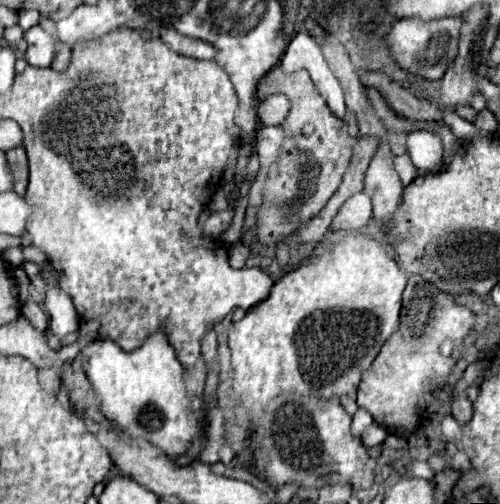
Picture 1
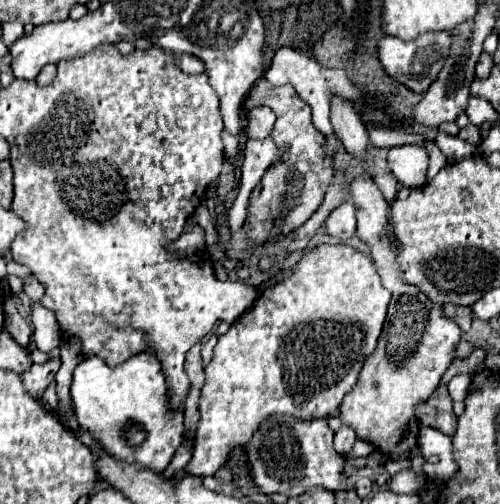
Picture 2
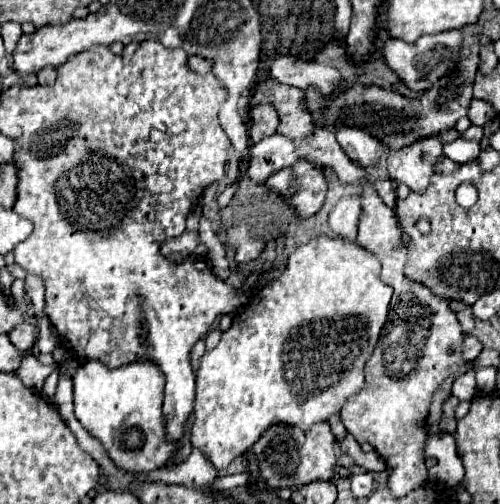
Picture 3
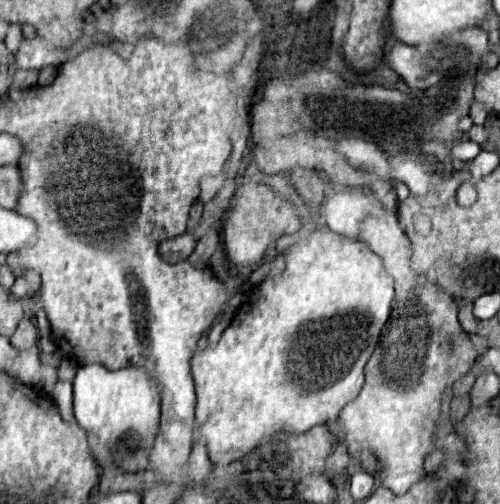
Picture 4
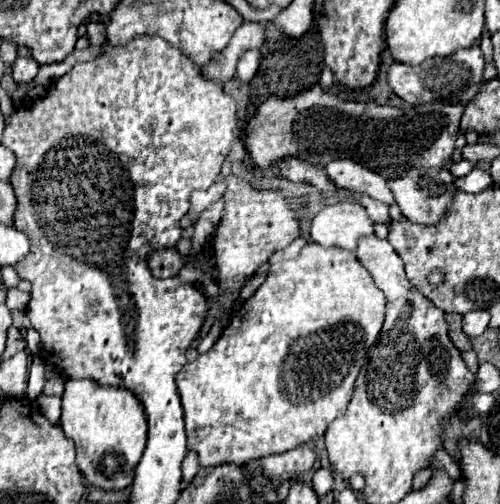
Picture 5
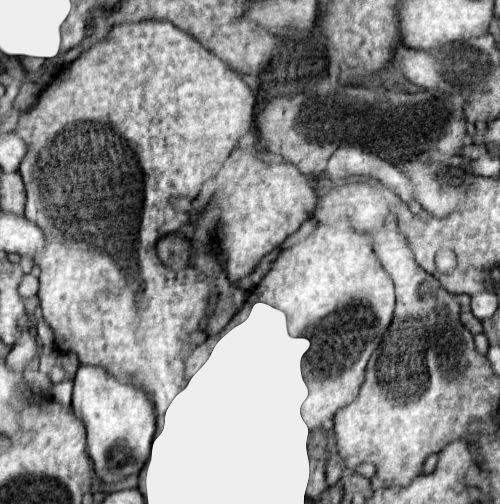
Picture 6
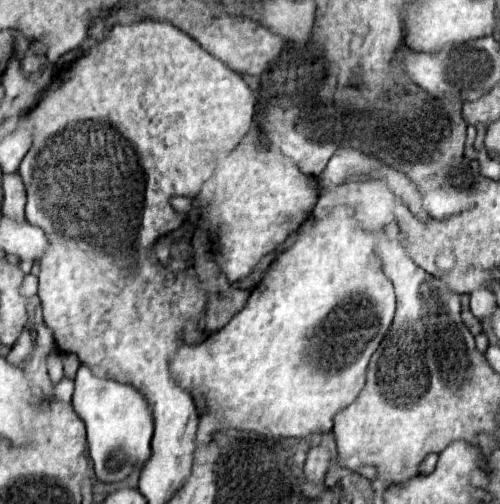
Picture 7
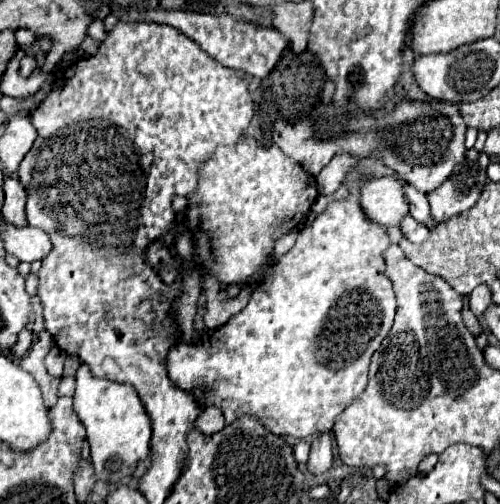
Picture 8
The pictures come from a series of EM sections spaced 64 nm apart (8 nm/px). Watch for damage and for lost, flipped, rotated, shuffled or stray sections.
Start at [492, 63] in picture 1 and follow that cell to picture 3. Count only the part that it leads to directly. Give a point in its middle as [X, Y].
[489, 61]

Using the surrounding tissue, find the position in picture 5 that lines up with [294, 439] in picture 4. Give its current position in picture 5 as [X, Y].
[283, 454]

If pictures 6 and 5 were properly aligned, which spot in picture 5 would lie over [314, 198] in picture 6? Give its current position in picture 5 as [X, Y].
[305, 213]

